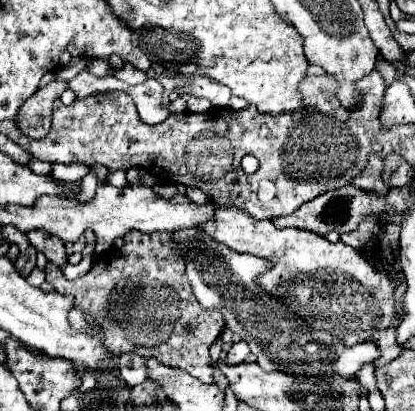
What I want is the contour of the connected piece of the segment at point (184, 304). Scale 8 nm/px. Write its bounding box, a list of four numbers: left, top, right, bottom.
[44,230,224,384]

